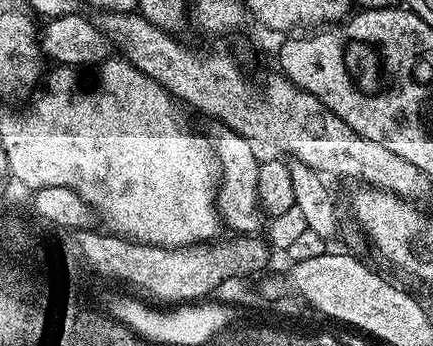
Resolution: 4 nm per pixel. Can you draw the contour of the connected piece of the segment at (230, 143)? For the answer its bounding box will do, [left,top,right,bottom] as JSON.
[211,125,265,236]

